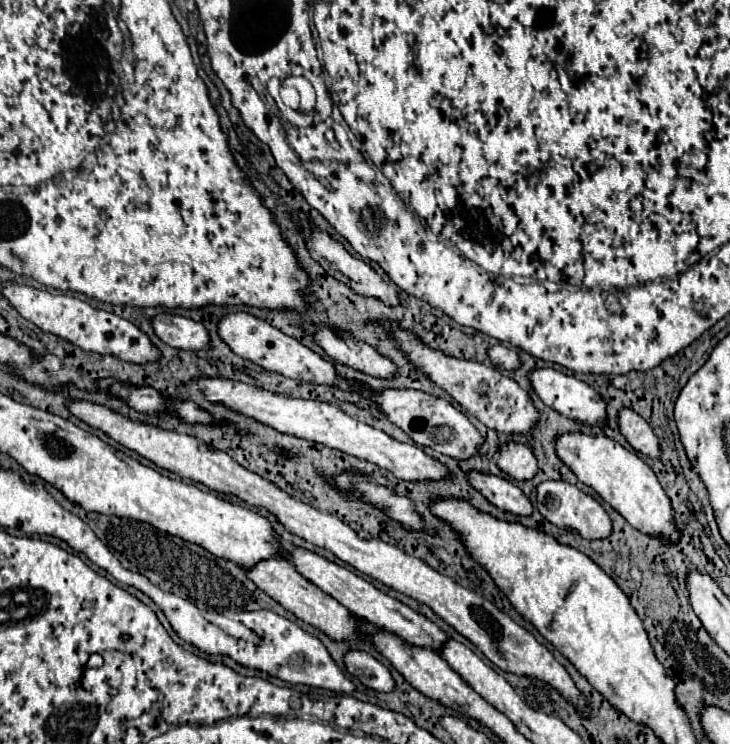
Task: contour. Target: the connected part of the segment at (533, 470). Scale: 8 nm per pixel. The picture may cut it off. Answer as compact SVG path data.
M510 444L502 446L496 456L498 468L510 476L512 480L532 480L538 474L538 462L532 454L532 450L524 444Z

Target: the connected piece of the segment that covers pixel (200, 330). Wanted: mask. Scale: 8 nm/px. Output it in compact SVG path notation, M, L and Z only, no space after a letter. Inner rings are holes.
M156 314L152 318L154 334L172 348L202 350L208 348L208 332L200 322L180 314Z

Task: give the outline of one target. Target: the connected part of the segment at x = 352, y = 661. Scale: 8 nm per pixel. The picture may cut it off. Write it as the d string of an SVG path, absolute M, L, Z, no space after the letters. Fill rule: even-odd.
M360 650L348 652L346 668L366 688L372 688L376 692L392 692L394 690L394 678L392 678L390 670L366 652L360 652Z

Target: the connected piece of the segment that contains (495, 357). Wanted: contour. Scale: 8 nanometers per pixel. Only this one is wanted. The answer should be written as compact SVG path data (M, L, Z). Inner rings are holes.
M502 344L492 346L492 348L488 350L488 354L490 354L492 364L498 366L498 368L504 368L504 370L516 370L516 368L522 366L522 360L518 358L518 354L516 354L514 350L502 346Z

